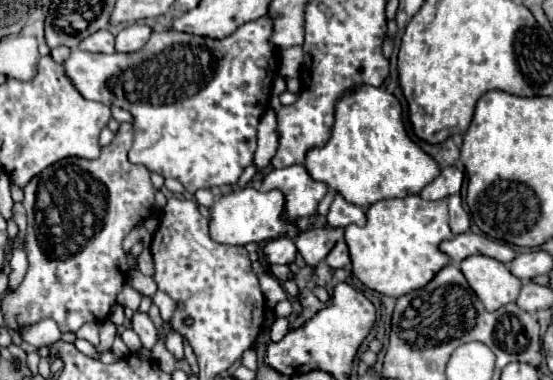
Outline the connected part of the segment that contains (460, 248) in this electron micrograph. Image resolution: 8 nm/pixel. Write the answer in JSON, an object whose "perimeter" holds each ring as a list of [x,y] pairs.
{"perimeter":[[[474,232],[458,234],[452,240],[442,242],[440,250],[446,252],[454,264],[460,264],[464,258],[474,256],[474,254],[484,254],[484,256],[496,258],[504,264],[510,264],[516,258],[516,252],[508,244],[480,236],[480,234],[474,234]]]}

